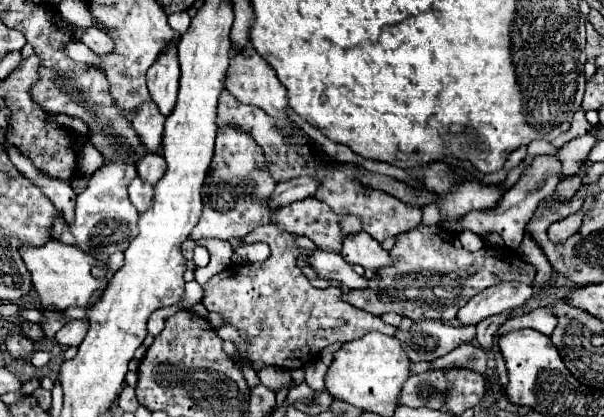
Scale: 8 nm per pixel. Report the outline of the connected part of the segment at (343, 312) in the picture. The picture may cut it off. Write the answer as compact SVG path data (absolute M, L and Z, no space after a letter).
M263 224L255 228L251 234L247 234L247 242L265 242L271 248L271 256L263 264L241 264L241 266L231 266L233 272L221 272L209 278L203 284L203 304L209 312L219 312L225 316L229 324L239 328L241 336L247 338L249 342L249 358L253 360L255 368L261 366L277 366L285 370L295 370L295 368L305 368L311 360L319 356L319 352L333 344L333 342L349 342L349 340L359 340L369 332L381 332L393 336L397 332L395 326L385 324L379 316L373 316L369 312L363 312L349 302L341 298L339 288L315 288L303 274L303 270L297 266L297 254L301 254L301 248L295 242L295 234L283 234L277 224Z

